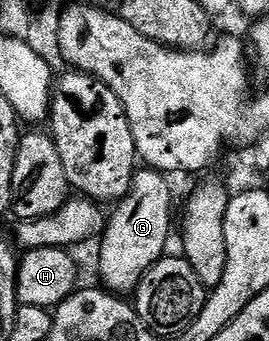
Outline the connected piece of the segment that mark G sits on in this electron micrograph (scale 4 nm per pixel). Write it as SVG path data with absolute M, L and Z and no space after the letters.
M138 169L133 178L133 187L125 193L125 197L120 202L112 207L113 215L111 213L108 215L107 225L99 238L101 254L98 260L104 289L121 296L128 295L128 290L129 293L136 291L141 277L155 263L160 262L166 253L165 245L169 242L169 229L173 226L173 190L169 187L169 182L170 179L160 170Z

